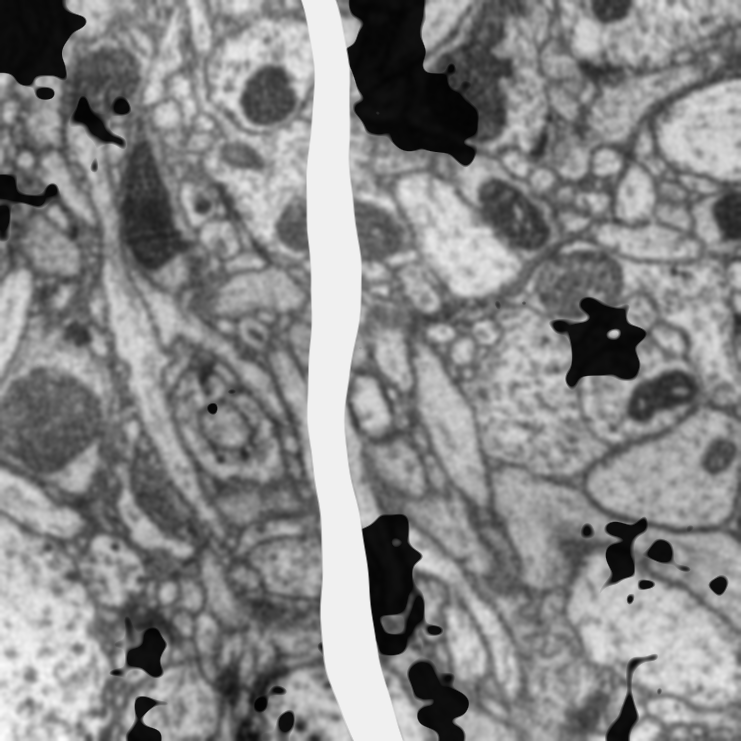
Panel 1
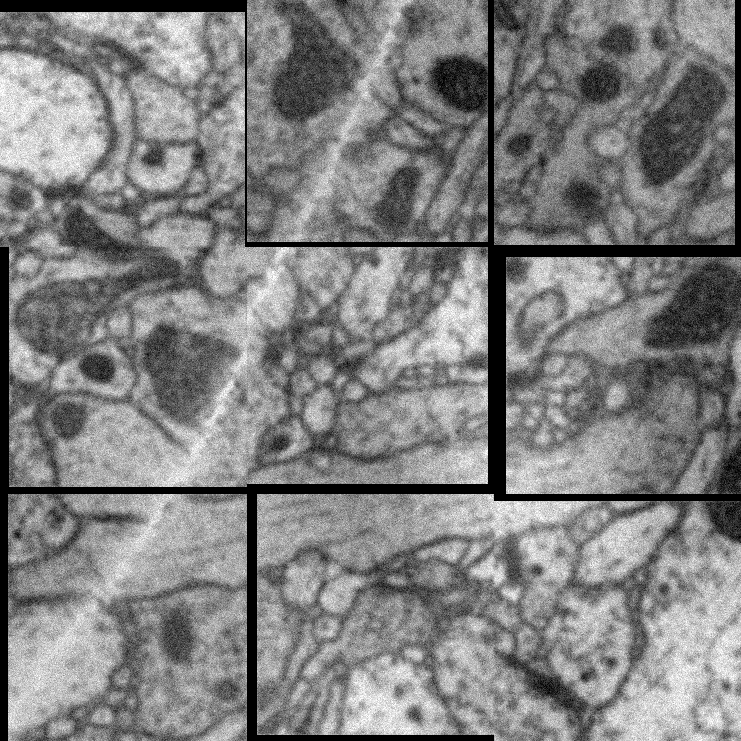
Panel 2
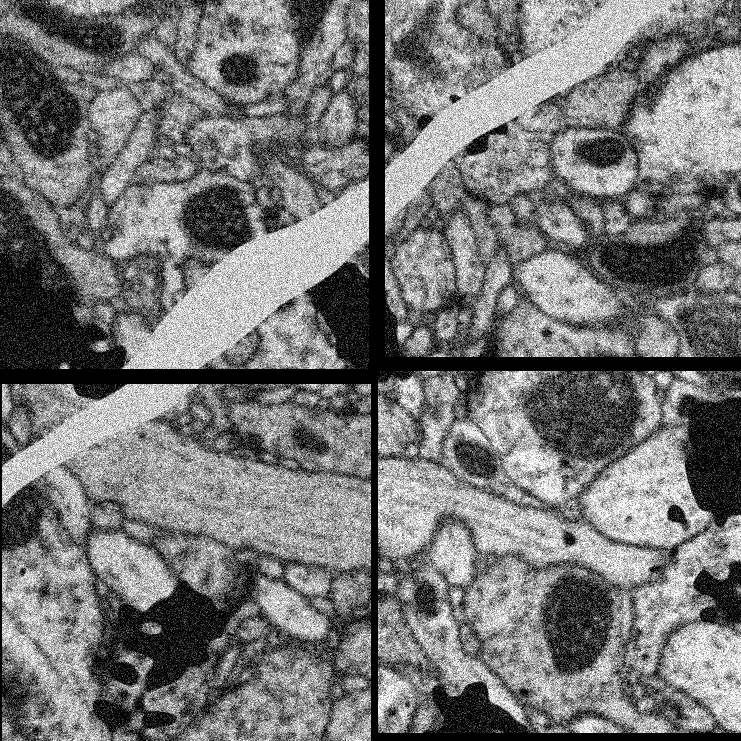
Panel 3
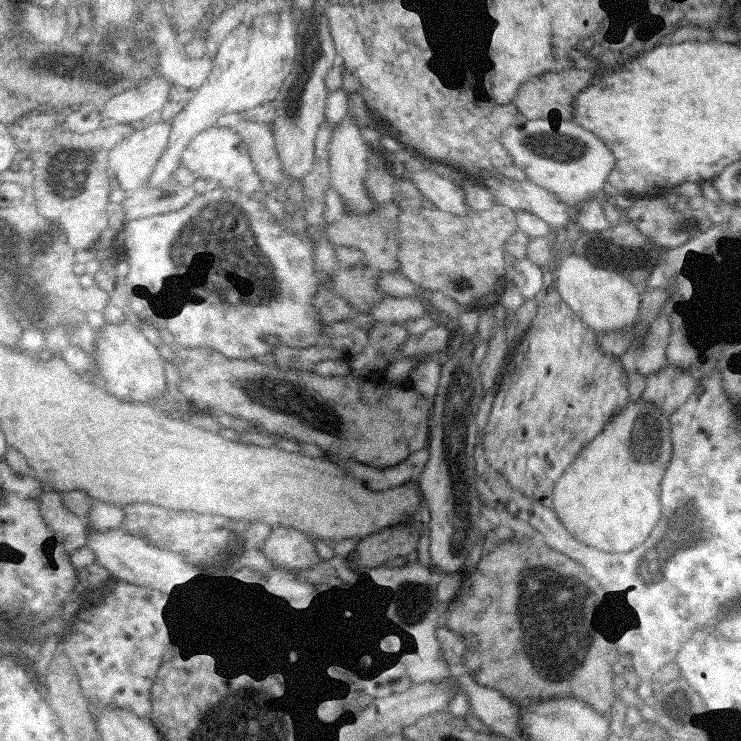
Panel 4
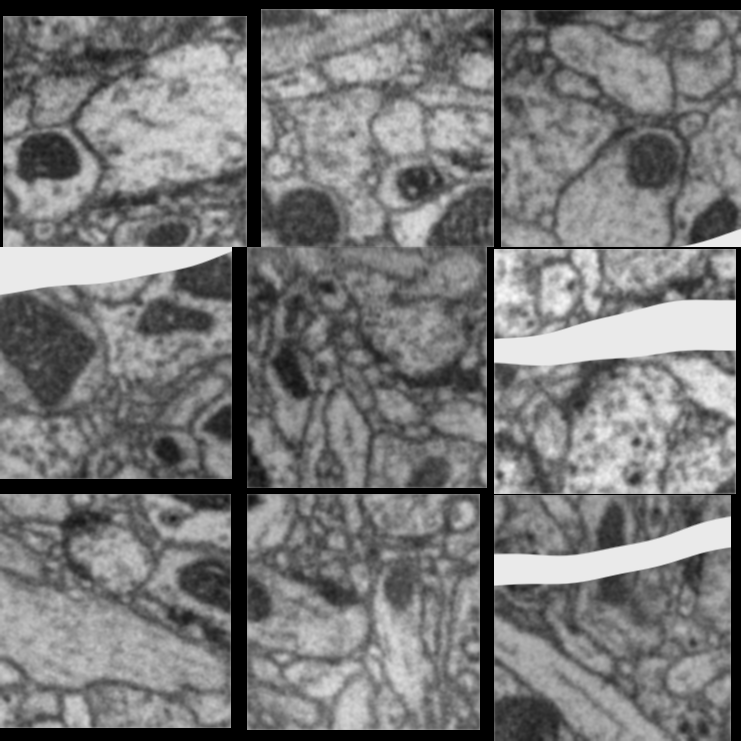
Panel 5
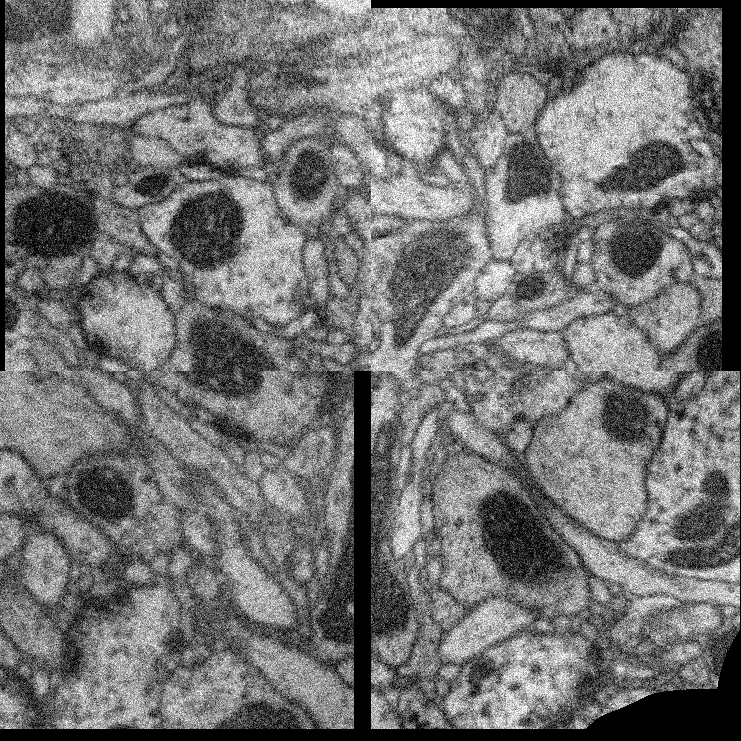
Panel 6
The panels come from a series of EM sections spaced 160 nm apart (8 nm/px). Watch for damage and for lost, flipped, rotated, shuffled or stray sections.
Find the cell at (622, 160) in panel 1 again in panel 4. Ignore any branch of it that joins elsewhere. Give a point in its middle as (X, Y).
(562, 158)

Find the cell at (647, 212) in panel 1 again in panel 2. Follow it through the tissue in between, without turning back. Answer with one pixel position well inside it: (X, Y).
(111, 176)

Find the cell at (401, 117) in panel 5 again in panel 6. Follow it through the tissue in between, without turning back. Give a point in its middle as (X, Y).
(149, 152)

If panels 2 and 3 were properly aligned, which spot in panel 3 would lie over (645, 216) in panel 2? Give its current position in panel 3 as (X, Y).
(63, 181)

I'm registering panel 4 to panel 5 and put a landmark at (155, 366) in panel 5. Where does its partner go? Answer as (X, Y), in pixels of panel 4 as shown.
(664, 619)

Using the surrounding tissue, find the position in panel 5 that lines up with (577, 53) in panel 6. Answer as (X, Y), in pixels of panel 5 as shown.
(120, 45)

